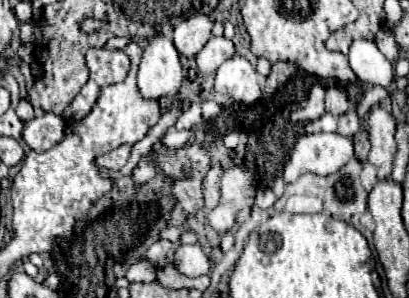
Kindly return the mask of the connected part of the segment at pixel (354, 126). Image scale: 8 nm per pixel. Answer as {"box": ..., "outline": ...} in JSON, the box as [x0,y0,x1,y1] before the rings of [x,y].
{"box":[337,111,361,137],"outline":[[[347,111],[347,113],[339,115],[337,121],[339,121],[337,133],[345,135],[345,137],[353,137],[361,129],[361,123],[359,123],[359,117],[357,117],[355,111]]]}

